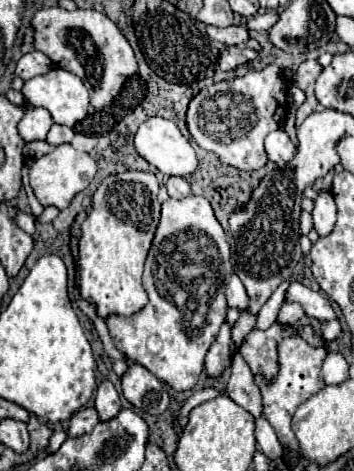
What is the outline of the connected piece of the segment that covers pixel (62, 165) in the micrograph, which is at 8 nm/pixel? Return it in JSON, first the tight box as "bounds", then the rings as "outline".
{"bounds":[29,144,97,210],"outline":[[[61,144],[55,146],[53,152],[29,164],[29,184],[41,206],[57,206],[59,210],[63,210],[71,204],[75,194],[79,194],[91,184],[95,172],[97,172],[97,162],[87,152],[75,150],[71,144]]]}

